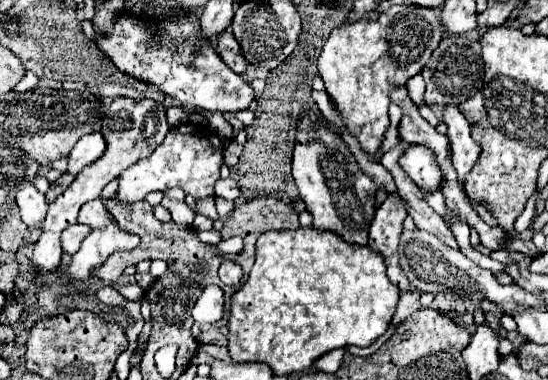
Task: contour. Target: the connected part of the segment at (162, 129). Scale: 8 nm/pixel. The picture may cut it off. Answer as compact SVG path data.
M119 97L113 103L107 103L103 107L99 129L107 141L107 149L105 149L103 157L99 157L99 161L83 167L81 173L75 177L75 181L49 205L47 217L43 221L43 235L35 243L35 251L33 251L33 263L39 269L51 271L51 269L59 267L61 255L63 255L59 237L61 237L63 229L77 223L77 213L79 213L81 205L85 205L91 199L97 199L101 195L103 187L109 181L113 181L115 177L119 177L121 171L125 171L127 167L135 165L141 159L147 159L157 149L157 145L163 143L163 137L167 135L169 125L167 125L165 109L159 103L155 103L151 99Z

